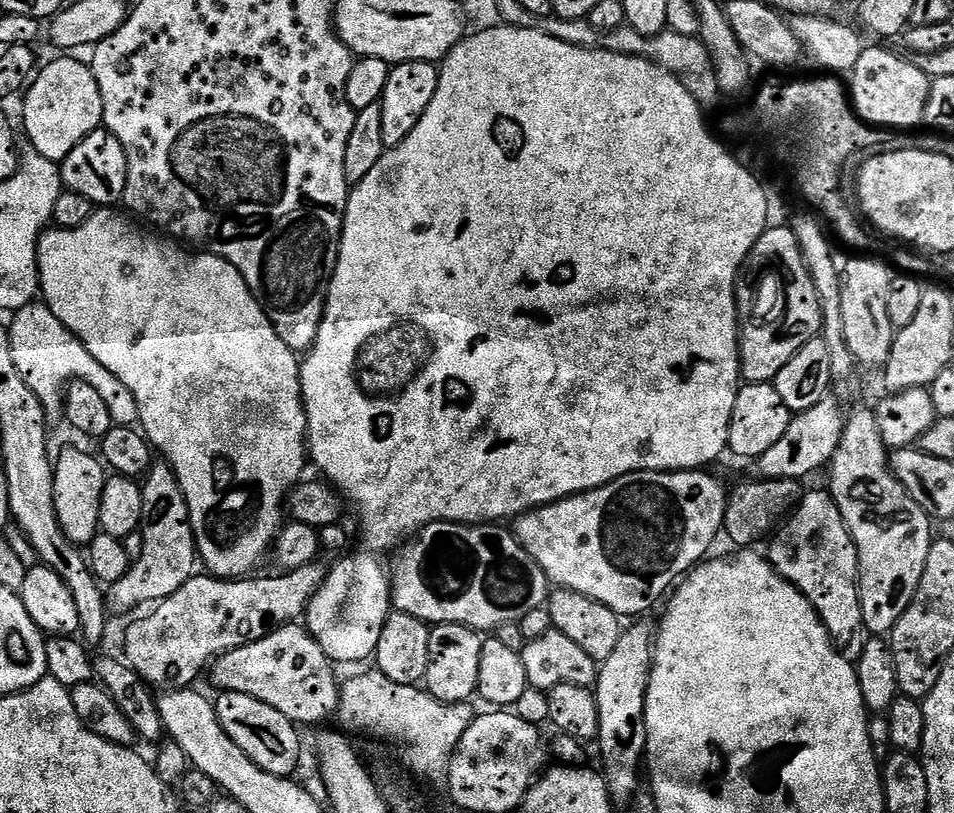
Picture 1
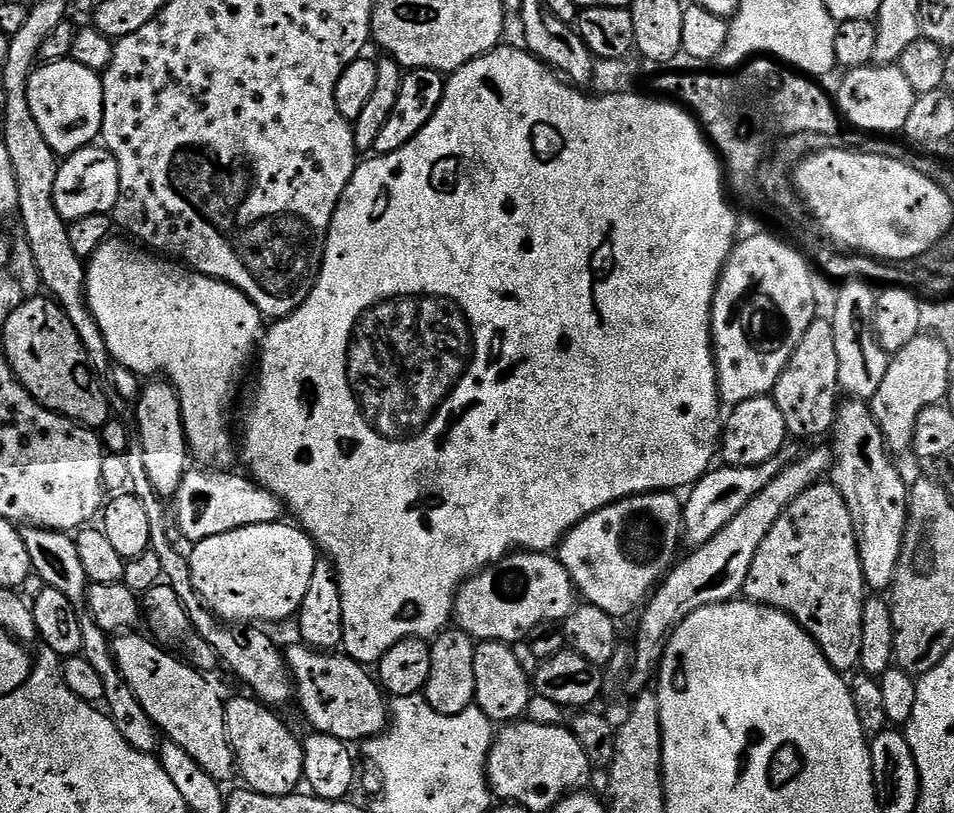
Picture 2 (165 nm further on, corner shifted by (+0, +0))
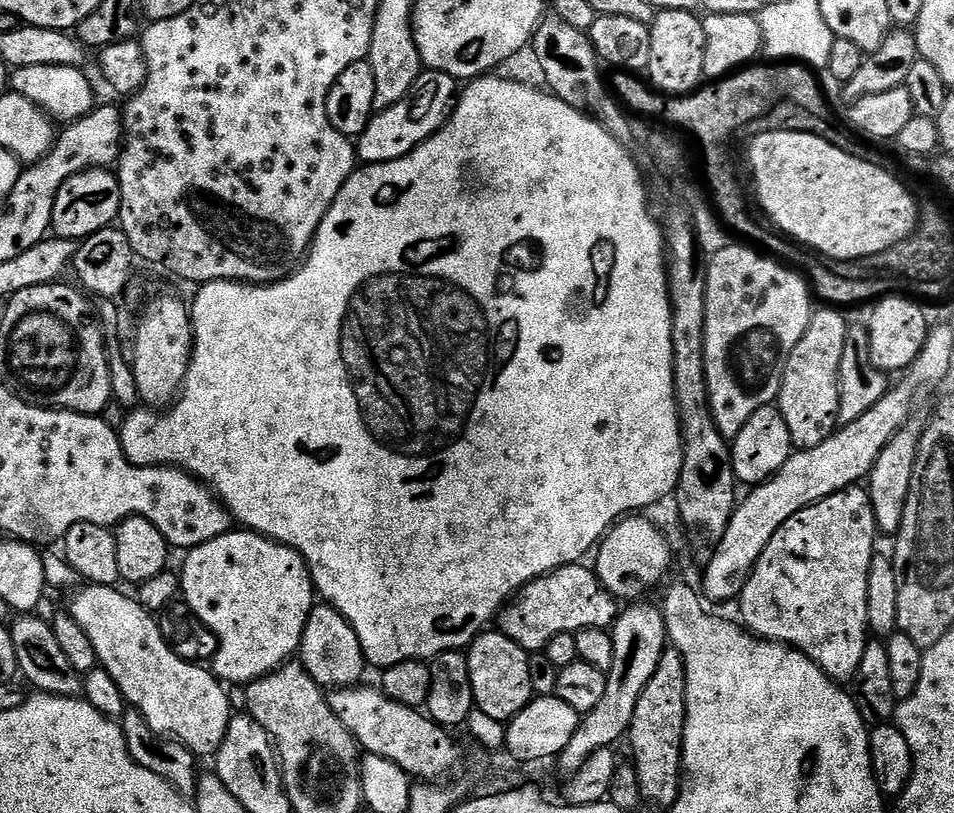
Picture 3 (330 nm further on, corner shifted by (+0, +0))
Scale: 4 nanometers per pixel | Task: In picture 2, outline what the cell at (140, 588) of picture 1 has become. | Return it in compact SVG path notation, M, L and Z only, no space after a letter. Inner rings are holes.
M156 378L141 387L134 407L140 460L144 463L145 474L148 475L147 487L161 498L175 497L178 486L182 486L185 472L190 468L190 449L184 429L180 396L171 382L164 378Z

